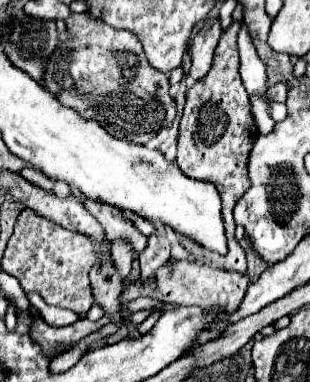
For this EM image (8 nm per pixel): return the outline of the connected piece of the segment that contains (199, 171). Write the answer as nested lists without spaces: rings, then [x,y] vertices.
[[[235,20],[231,28],[223,32],[219,46],[215,50],[211,72],[203,80],[195,82],[193,88],[187,90],[187,104],[181,116],[175,162],[185,176],[193,180],[207,180],[217,184],[217,190],[223,200],[223,220],[225,220],[225,236],[227,236],[229,252],[225,256],[219,256],[217,252],[207,252],[203,246],[195,244],[195,240],[187,240],[185,236],[179,236],[179,244],[199,260],[215,262],[223,270],[247,272],[245,252],[235,240],[233,208],[241,198],[241,194],[251,186],[251,182],[247,180],[247,160],[249,160],[251,146],[257,138],[257,126],[251,116],[249,94],[239,76],[239,50],[237,50],[239,30],[241,30],[241,22]]]

